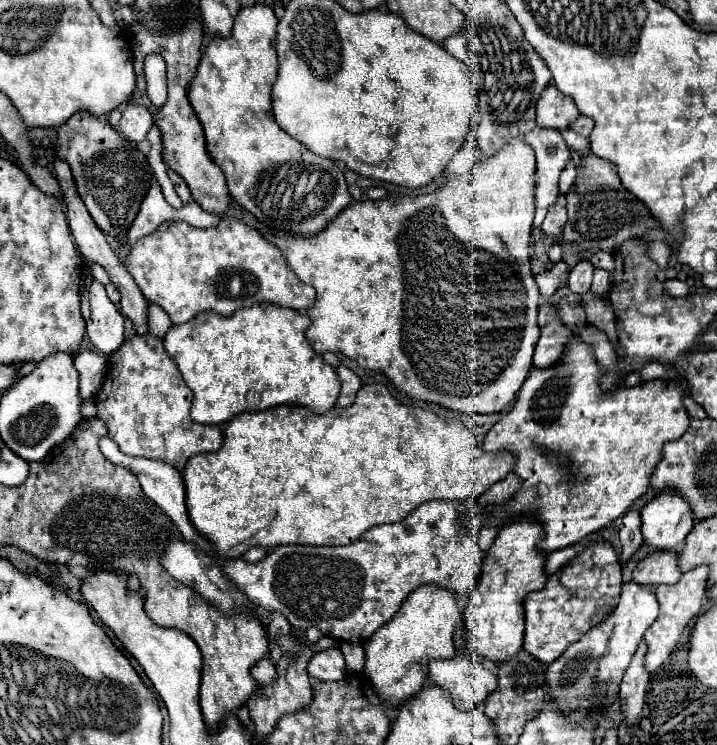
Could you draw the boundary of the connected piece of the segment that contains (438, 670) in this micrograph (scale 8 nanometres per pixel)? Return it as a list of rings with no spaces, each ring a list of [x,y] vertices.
[[[456,656],[452,660],[430,660],[428,680],[446,688],[458,710],[472,710],[480,706],[498,686],[494,670],[464,656]]]

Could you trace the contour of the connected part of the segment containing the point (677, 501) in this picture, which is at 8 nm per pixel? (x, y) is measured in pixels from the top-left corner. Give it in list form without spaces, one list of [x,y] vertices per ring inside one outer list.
[[[674,492],[648,500],[640,514],[644,542],[652,550],[678,550],[694,526],[688,502]]]

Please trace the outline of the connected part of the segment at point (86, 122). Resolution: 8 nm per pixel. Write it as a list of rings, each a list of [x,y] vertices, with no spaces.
[[[76,114],[62,128],[58,128],[56,156],[70,164],[78,194],[96,226],[118,242],[128,244],[126,232],[132,226],[140,210],[140,202],[152,182],[152,168],[146,156],[118,136],[118,132],[110,128],[106,120],[88,114]]]

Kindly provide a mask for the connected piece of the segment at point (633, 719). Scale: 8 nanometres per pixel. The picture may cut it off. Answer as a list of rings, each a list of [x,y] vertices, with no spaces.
[[[642,640],[636,654],[632,656],[630,666],[624,672],[622,684],[620,684],[620,708],[624,722],[632,728],[638,724],[638,718],[642,714],[644,706],[644,694],[648,688],[648,672],[644,668],[644,656],[646,656],[646,642]]]

